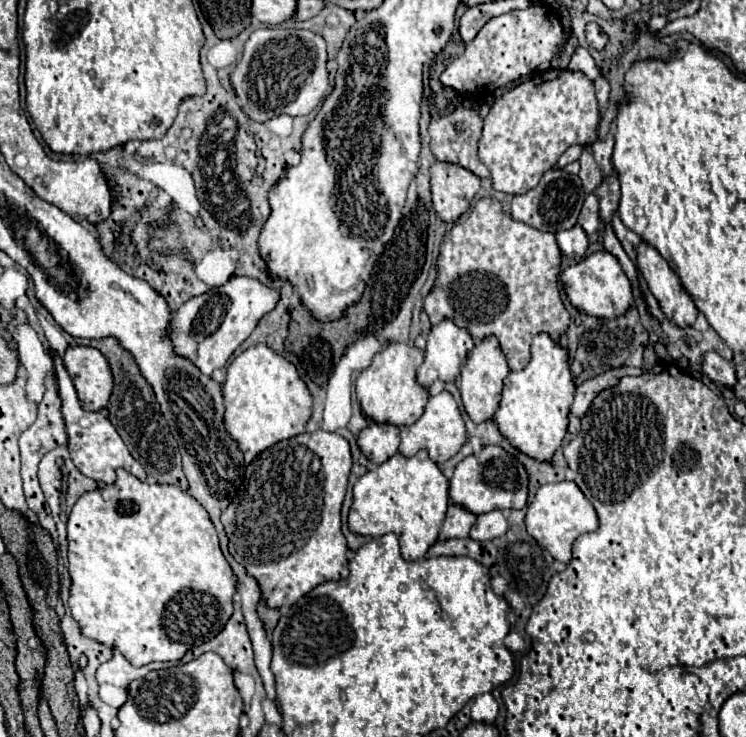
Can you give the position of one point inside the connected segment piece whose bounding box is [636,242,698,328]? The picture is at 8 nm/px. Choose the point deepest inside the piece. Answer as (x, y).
(663, 282)

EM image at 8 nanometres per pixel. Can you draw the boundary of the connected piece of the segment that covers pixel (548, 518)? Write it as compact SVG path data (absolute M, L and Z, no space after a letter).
M558 482L558 484L544 484L534 502L528 506L526 514L526 530L530 536L546 548L558 562L568 564L572 560L572 544L584 532L594 532L598 528L598 516L594 506L586 500L582 490L574 482Z

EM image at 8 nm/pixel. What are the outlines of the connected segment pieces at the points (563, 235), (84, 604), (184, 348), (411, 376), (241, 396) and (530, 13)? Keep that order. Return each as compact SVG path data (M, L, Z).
M576 224L570 230L562 230L556 234L556 242L564 256L570 258L582 258L588 250L588 236L580 224Z
M118 470L118 480L114 484L88 492L74 504L68 518L68 570L72 578L68 604L72 608L74 620L78 620L80 624L82 634L86 638L98 640L102 644L108 644L120 650L132 662L132 666L146 666L150 662L178 662L190 648L218 636L218 632L222 632L222 628L226 626L226 620L230 620L234 612L234 594L236 594L238 580L220 550L218 534L208 512L188 492L182 492L178 486L140 482L138 478L130 476L124 470Z
M234 276L216 290L188 300L180 310L174 312L170 322L174 350L194 362L202 374L212 374L230 360L234 350L252 334L256 324L276 308L278 300L278 288L262 284L254 278Z
M392 342L374 356L372 364L356 380L356 396L362 404L364 414L370 420L406 426L414 424L422 416L426 400L430 398L428 388L424 388L416 380L416 370L422 364L422 360L424 360L422 352L416 346L404 342Z
M258 344L232 360L224 380L224 402L226 428L240 444L244 462L250 464L258 452L306 432L314 398L292 362L282 358L268 344Z
M536 4L492 18L466 46L464 54L446 66L440 82L460 94L480 94L506 86L534 70L548 70L550 60L558 56L558 44L564 40L560 18L552 12L556 12L552 6Z

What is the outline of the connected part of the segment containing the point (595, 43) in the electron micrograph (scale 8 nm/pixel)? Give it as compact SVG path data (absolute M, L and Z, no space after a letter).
M588 24L588 26L586 26L586 40L588 40L588 44L590 44L592 48L602 50L602 48L606 46L608 36L600 30L600 26L596 26L596 24Z

